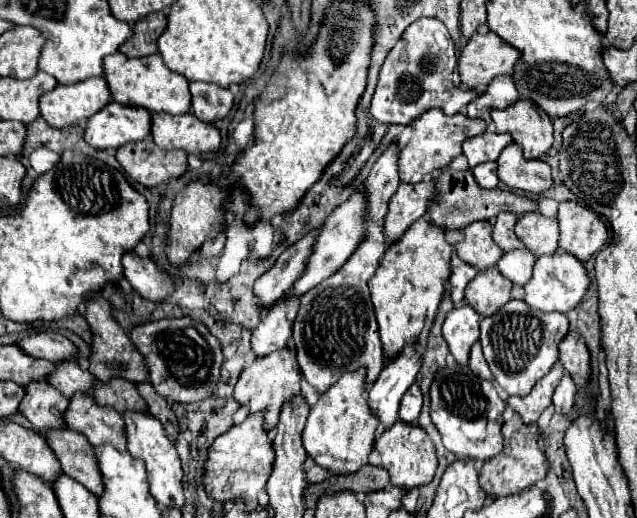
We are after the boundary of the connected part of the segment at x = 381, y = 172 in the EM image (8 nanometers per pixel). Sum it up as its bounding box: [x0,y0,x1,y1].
[294,140,400,394]

